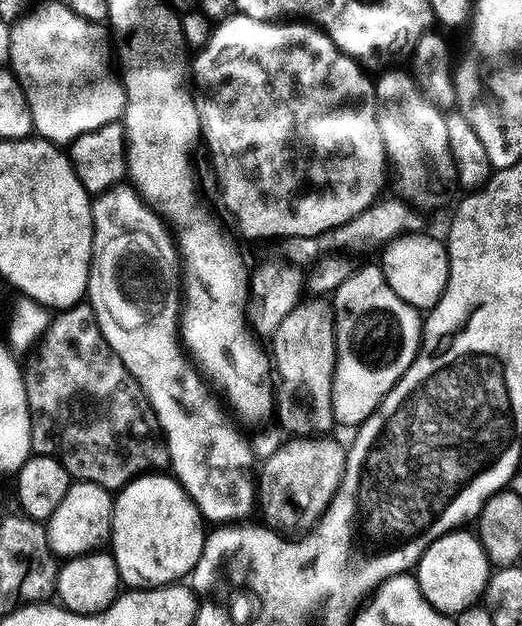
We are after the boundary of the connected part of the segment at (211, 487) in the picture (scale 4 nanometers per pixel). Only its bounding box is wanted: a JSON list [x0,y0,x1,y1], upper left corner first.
[86,184,258,524]

